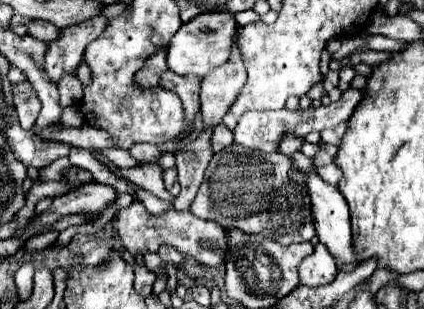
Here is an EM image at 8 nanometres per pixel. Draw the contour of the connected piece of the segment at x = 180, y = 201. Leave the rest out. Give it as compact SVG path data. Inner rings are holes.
M203 129L195 141L187 143L183 151L175 155L177 171L179 171L179 185L181 185L181 193L173 201L175 211L189 211L189 205L197 195L197 189L203 181L203 173L209 165L211 155L213 155L211 153L211 131L207 129Z

